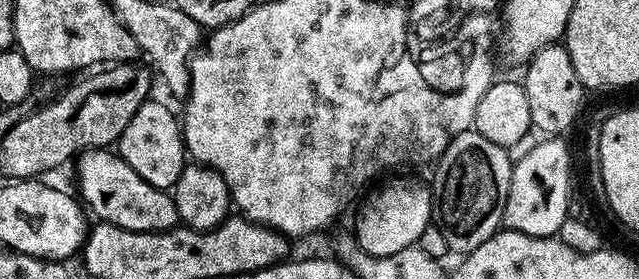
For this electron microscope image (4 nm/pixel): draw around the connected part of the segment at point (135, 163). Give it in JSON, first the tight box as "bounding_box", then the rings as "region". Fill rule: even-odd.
{"bounding_box":[115,100,187,191],"region":[[[154,100],[144,102],[135,116],[131,116],[131,124],[123,128],[115,150],[126,164],[143,176],[143,180],[147,180],[147,184],[160,190],[172,191],[187,165],[187,151],[178,115],[173,115],[163,103]]]}

